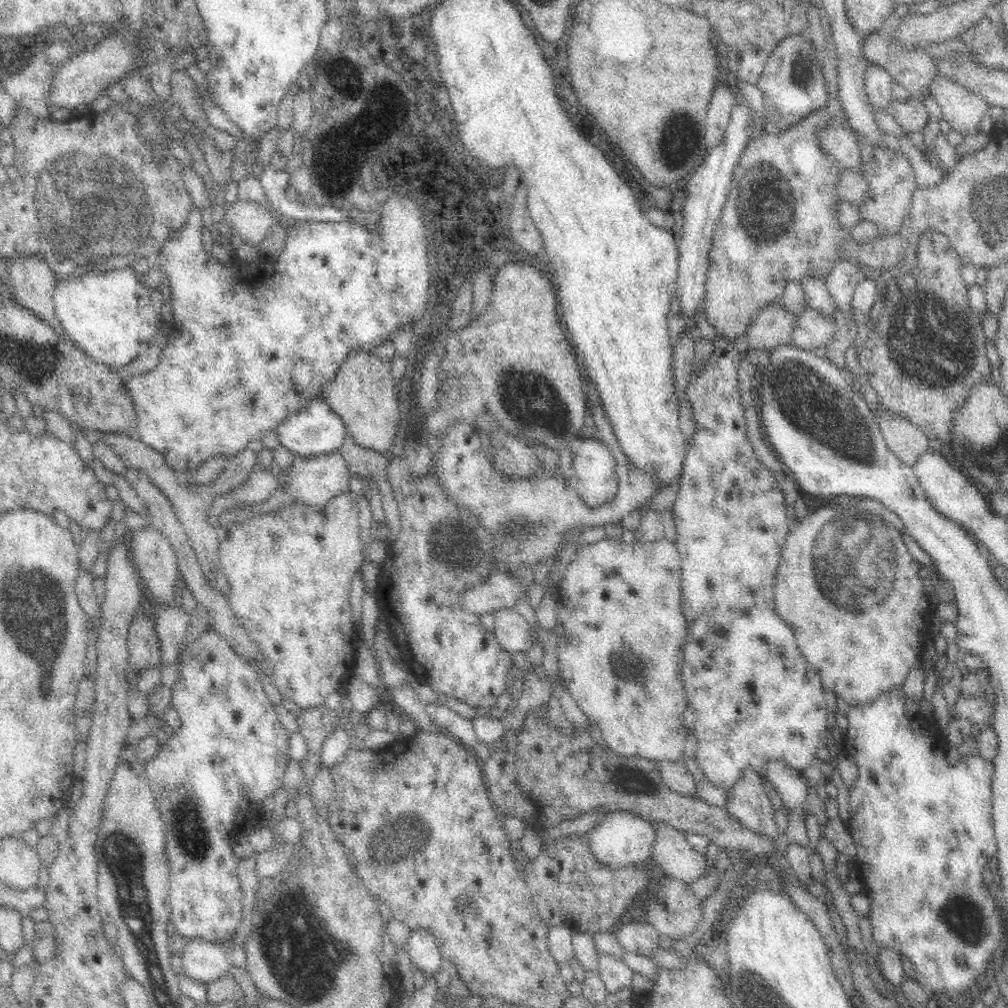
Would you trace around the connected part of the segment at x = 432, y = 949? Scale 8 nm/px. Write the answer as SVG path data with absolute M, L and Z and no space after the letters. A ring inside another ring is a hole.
M426 930L410 933L408 940L408 957L413 969L418 969L426 977L440 976L441 955L434 938Z

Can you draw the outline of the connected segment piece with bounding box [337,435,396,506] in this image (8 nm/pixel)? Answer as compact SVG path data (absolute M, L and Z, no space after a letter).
M348 435L345 436L337 453L343 457L351 476L367 475L377 478L380 482L379 491L382 496L382 506L394 506L396 504L387 481L389 462L383 453L358 446Z

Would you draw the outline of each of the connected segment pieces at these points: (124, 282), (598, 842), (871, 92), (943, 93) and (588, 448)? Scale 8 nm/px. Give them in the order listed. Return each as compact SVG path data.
M128 268L108 272L55 276L52 290L54 315L74 346L112 371L119 371L145 351L154 334L151 291L144 287L142 274Z
M612 811L598 826L586 833L583 842L588 845L596 865L608 869L638 867L649 863L650 848L654 844L654 827L642 817L632 816L624 811Z
M867 64L862 83L864 83L865 95L872 107L883 110L884 106L890 102L893 81L891 74L884 67Z
M939 73L934 76L928 90L928 95L941 108L943 124L951 132L956 131L970 137L979 132L980 122L989 107L980 93Z
M594 436L582 437L574 454L574 485L587 507L596 509L610 504L617 494L617 464L607 445Z

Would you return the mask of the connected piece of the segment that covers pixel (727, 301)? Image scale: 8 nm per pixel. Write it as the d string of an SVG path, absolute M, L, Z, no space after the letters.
M820 108L780 136L761 131L759 138L747 144L734 166L726 200L712 226L702 308L720 337L734 340L743 334L758 308L770 302L780 302L780 294L788 281L800 282L804 276L826 276L842 257L838 246L855 239L844 231L834 215L834 202L838 200L834 186L840 166L817 143L815 133L824 122L833 121L826 109Z

